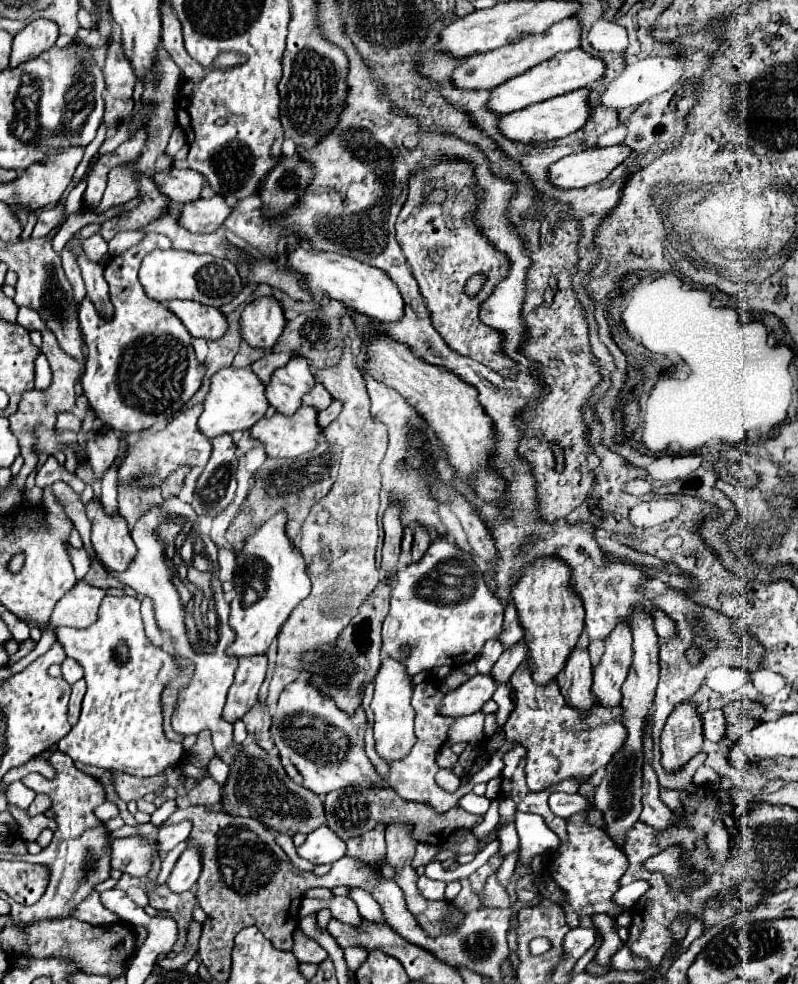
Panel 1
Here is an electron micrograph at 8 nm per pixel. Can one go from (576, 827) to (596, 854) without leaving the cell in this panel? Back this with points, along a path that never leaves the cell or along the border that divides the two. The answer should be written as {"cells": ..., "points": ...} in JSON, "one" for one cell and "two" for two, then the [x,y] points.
{"cells":"one","points":[[579,838],[595,840]]}

